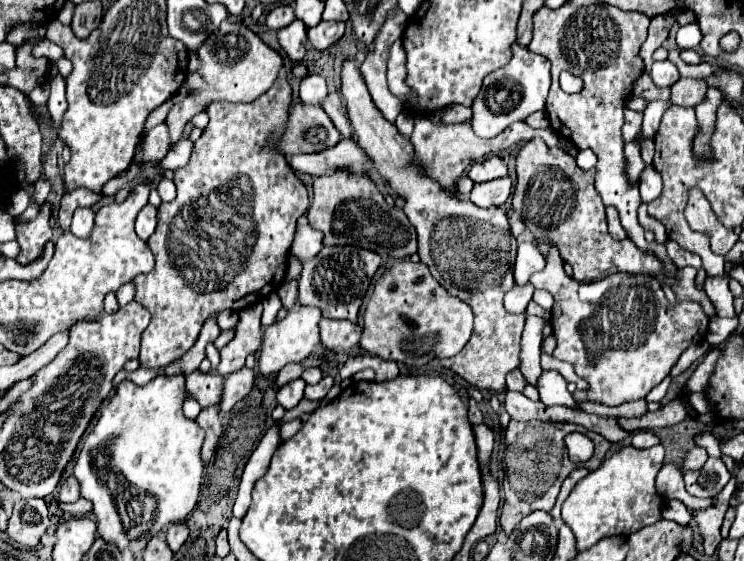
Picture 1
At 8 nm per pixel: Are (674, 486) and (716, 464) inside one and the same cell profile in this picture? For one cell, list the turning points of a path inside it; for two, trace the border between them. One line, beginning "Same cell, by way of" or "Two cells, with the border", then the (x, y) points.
Two cells, with the border (683, 473), (683, 479), (685, 482), (686, 490), (692, 496), (695, 496), (699, 499), (715, 499)

